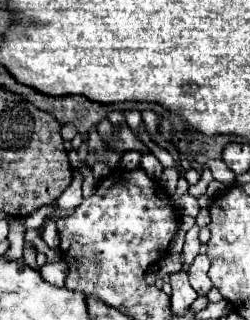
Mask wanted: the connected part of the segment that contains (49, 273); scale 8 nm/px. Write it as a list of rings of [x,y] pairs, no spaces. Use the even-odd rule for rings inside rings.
[[[60,260],[60,262],[46,262],[42,268],[40,268],[40,274],[46,282],[54,284],[54,286],[64,286],[64,278],[66,278],[66,272],[68,272],[68,266]]]

